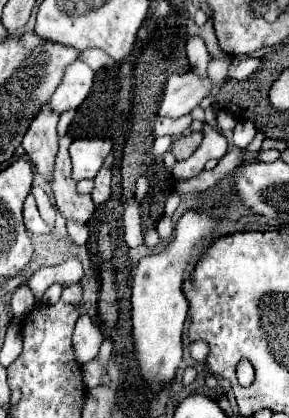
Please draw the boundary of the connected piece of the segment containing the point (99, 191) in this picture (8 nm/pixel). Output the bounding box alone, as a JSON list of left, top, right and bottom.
[92,159,112,205]

